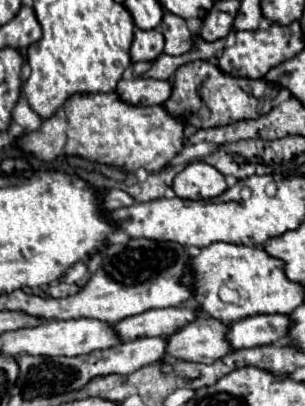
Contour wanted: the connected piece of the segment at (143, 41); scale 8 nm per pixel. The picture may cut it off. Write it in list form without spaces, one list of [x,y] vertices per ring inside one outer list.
[[[135,30],[135,38],[131,44],[131,60],[133,62],[151,62],[163,54],[165,38],[159,30]]]

